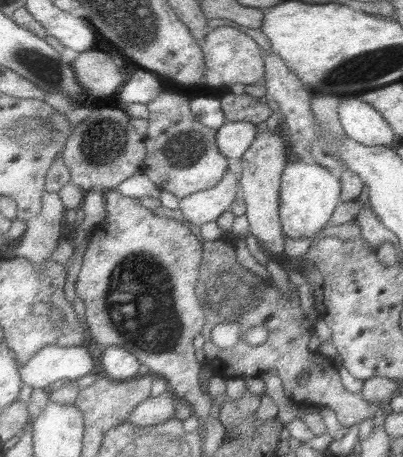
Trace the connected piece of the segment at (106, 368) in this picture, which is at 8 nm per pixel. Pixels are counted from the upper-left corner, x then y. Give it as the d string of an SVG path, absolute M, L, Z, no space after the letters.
M110 346L104 348L102 358L98 358L98 370L102 372L102 376L108 376L114 382L124 382L124 380L132 380L138 378L138 356L134 356L132 352L120 348L120 346Z

